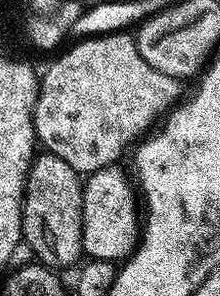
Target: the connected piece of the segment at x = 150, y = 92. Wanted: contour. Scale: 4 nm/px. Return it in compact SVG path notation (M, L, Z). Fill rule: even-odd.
M129 32L108 33L97 37L87 37L78 39L73 42L75 44L67 53L59 52L54 62L43 72L40 77L38 87L38 98L34 104L34 136L37 144L43 150L52 155L60 155L60 159L64 159L64 163L68 163L68 167L72 167L79 175L89 175L100 171L101 169L109 169L122 157L122 152L129 150L135 144L136 139L141 139L151 132L159 124L160 118L167 111L174 108L184 96L183 82L179 78L172 75L164 75L164 71L156 71L156 67L151 67L149 63L140 55L138 50L138 42Z

